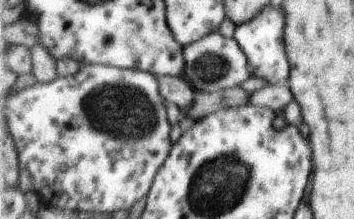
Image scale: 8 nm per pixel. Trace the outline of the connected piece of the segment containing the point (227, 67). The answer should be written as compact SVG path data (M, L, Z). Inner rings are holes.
M218 30L209 33L206 37L183 46L187 71L185 78L191 85L203 92L220 92L222 90L238 87L251 76L249 63L236 38L226 38Z

